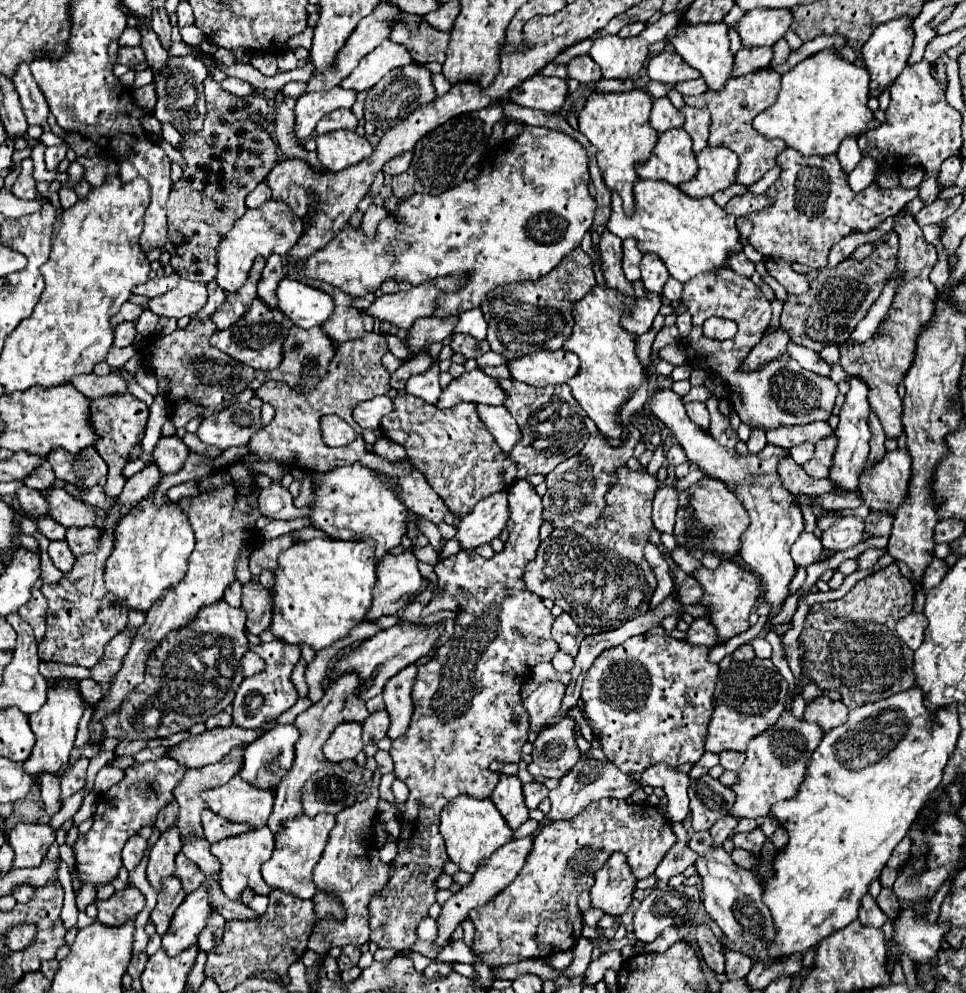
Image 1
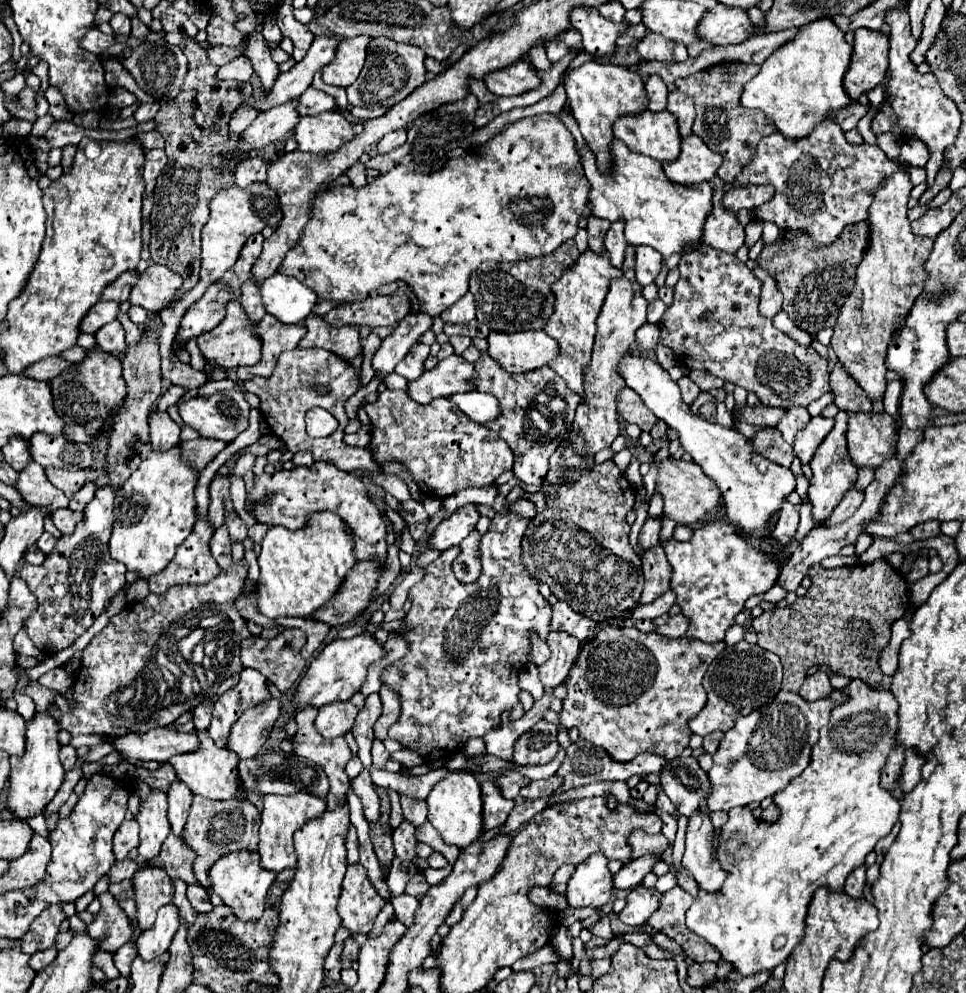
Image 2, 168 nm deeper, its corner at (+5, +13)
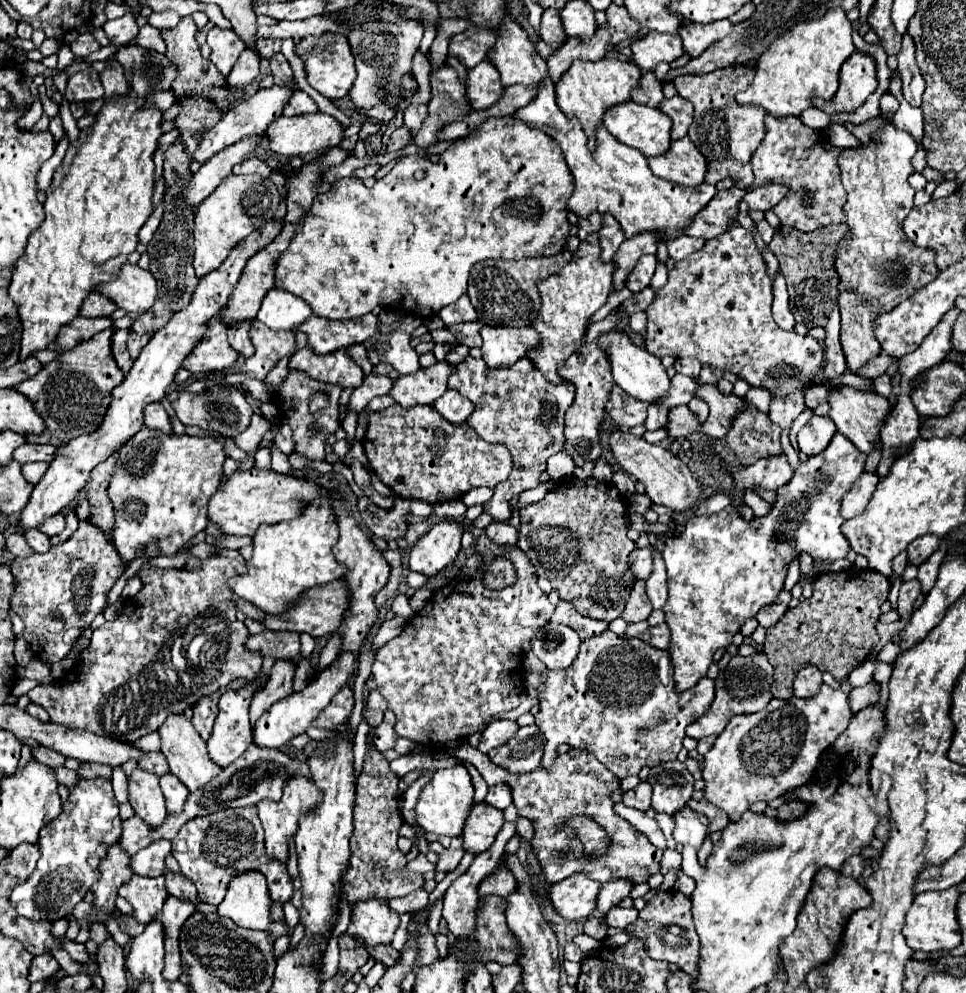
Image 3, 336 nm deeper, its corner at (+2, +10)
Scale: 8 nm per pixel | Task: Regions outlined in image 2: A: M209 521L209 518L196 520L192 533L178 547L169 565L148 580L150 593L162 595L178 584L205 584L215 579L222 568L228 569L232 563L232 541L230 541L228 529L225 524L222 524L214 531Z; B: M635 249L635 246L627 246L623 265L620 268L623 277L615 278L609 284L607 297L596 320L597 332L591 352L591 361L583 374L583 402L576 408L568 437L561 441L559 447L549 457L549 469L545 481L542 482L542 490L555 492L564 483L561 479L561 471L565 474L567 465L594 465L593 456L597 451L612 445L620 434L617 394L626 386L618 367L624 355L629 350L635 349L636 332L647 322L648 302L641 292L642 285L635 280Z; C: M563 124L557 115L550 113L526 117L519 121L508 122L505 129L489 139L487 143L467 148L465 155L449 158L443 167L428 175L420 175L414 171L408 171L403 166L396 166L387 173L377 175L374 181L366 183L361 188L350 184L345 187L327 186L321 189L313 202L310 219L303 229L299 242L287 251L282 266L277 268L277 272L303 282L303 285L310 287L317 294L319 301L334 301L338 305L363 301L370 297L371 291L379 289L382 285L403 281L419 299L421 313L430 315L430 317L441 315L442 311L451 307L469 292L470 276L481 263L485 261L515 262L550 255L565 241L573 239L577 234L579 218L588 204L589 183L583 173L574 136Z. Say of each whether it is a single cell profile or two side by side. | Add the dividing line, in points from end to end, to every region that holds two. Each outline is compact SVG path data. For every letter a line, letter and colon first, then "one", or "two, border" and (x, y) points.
A: two, border (214, 531), (208, 540), (208, 549), (221, 568)
B: one
C: one

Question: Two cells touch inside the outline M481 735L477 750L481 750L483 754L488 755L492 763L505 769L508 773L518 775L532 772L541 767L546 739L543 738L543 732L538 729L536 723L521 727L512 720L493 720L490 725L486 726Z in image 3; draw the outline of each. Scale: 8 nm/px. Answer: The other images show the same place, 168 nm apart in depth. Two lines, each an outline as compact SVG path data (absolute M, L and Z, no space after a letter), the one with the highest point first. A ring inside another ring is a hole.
M493 720L481 733L482 737L477 750L488 755L490 750L500 747L500 745L506 744L509 739L512 739L520 727L517 722L512 722L512 720Z
M534 723L520 727L512 739L490 750L488 756L492 763L508 773L528 773L541 767L545 742L543 732Z

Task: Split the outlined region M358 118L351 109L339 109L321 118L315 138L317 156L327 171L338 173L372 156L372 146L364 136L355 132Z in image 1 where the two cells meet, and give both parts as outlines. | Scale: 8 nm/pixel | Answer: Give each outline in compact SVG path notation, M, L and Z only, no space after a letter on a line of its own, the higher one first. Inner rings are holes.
M339 109L321 118L316 128L316 134L328 134L336 130L356 130L358 127L358 118L354 115L351 109Z
M340 129L315 138L317 156L327 171L338 173L372 156L372 146L353 130Z

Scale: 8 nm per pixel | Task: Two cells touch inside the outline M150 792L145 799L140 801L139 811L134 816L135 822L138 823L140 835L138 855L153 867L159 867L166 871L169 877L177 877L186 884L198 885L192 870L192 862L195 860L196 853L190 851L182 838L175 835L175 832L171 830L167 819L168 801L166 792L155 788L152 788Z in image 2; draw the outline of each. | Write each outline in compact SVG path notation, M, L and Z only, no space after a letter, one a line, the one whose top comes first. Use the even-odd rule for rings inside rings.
M152 788L150 792L145 799L140 801L139 811L134 816L140 835L138 855L147 863L159 855L163 842L169 832L172 832L167 819L166 792L155 788Z
M169 832L159 855L151 859L149 864L163 869L171 878L177 877L186 884L198 885L192 870L195 856L196 853L187 848L182 838L175 835L175 832Z

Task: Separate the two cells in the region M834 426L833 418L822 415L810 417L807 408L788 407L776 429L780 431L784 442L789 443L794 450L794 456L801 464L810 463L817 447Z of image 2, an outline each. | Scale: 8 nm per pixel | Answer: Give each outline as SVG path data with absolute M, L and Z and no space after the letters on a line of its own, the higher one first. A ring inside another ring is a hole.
M788 407L776 429L780 431L784 442L793 446L795 435L812 419L804 407Z
M822 415L812 417L810 421L798 431L793 442L794 456L801 460L801 464L810 463L817 447L834 426L833 418L822 417Z

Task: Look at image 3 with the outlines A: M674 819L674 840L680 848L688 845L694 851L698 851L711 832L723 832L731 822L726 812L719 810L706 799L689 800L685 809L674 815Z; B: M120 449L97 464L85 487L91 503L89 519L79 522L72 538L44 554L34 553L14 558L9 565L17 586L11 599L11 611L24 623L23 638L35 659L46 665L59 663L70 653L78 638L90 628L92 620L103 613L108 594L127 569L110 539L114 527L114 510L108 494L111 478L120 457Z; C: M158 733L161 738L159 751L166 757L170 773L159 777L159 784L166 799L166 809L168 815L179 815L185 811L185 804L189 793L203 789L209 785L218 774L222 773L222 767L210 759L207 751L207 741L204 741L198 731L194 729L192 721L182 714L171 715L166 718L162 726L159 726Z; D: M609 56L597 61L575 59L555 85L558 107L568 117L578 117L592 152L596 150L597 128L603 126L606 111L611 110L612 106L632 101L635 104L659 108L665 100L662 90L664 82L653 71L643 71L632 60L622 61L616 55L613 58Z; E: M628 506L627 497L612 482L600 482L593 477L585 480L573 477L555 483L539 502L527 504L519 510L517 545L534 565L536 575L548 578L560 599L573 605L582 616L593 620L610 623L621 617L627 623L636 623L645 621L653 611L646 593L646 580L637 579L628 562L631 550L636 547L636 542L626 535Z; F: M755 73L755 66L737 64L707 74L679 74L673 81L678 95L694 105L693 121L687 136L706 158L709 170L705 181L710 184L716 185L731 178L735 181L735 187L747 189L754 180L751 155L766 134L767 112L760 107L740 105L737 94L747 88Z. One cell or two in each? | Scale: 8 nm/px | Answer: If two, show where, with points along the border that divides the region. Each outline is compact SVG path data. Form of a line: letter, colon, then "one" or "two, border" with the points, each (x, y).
A: two, border (687, 805), (705, 815), (711, 831)
B: two, border (89, 518), (99, 526), (109, 536)
C: two, border (170, 773), (180, 782), (189, 792)
D: two, border (643, 71), (640, 76), (639, 85), (630, 91), (631, 100)
E: two, border (637, 579), (633, 582), (621, 611), (621, 616)
F: one

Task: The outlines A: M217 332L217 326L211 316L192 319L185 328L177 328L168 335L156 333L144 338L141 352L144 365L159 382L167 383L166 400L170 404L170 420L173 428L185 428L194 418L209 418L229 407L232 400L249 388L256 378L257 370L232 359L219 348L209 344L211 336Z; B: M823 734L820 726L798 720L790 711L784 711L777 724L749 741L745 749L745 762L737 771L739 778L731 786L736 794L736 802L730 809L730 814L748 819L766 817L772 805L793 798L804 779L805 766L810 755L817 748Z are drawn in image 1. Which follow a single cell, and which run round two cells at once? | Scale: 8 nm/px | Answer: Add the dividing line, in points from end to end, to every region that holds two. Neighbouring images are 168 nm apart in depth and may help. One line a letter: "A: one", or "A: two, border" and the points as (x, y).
A: one
B: one

